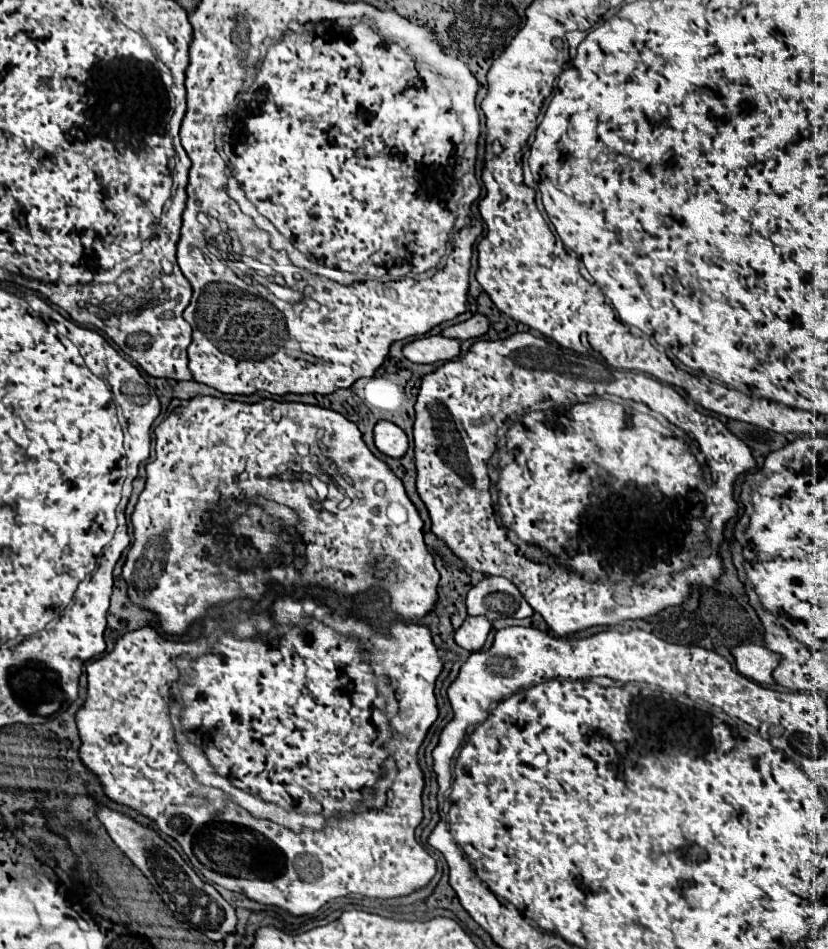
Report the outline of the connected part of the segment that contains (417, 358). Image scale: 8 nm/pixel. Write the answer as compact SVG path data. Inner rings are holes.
M437 336L415 338L413 342L403 346L403 356L417 364L435 364L453 360L459 354L459 340Z

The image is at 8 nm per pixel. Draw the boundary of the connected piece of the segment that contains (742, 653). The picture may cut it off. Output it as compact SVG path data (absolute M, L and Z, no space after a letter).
M741 644L733 648L733 656L737 658L737 668L743 676L765 686L777 684L773 678L773 670L779 666L777 662L781 660L777 652L771 652L769 648L757 644Z

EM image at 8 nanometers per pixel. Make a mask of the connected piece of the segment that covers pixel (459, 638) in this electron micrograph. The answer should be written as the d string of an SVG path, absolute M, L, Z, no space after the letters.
M469 616L463 622L463 626L455 632L455 642L463 650L475 652L475 650L479 650L485 644L489 630L491 630L491 622L487 622L483 616L475 616L475 618Z

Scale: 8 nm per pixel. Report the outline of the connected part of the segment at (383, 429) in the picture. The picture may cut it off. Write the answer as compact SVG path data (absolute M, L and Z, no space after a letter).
M379 420L375 424L375 446L393 458L399 458L407 452L407 434L397 428L397 424L389 422L389 420Z

